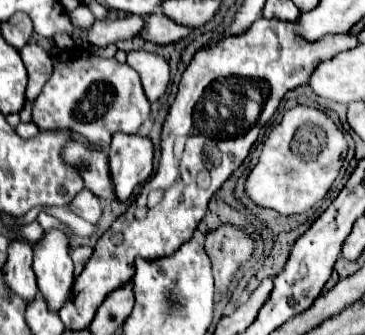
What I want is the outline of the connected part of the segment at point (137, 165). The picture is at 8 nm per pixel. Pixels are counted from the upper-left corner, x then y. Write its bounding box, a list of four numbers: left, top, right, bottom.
[110,133,154,201]

